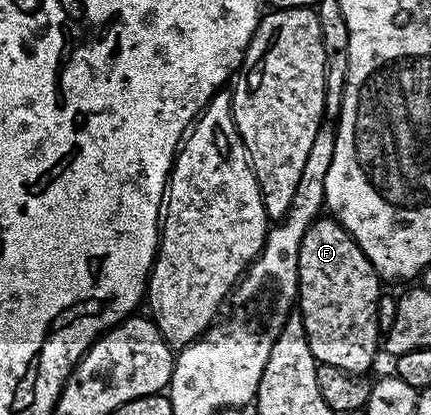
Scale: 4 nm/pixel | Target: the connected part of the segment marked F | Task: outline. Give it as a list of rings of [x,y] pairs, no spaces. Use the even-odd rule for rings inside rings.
[[[330,215],[316,217],[315,221],[309,227],[309,231],[305,231],[305,239],[301,239],[301,243],[299,244],[299,292],[297,294],[297,309],[303,316],[305,335],[308,337],[309,348],[318,361],[318,364],[341,367],[346,373],[352,375],[363,375],[368,372],[366,369],[375,361],[375,352],[380,352],[381,349],[381,330],[377,323],[377,303],[381,296],[379,284],[381,284],[379,274],[375,272],[375,268],[371,266],[369,259],[361,251],[361,247],[351,238],[349,231],[345,231],[345,227],[340,225]]]

